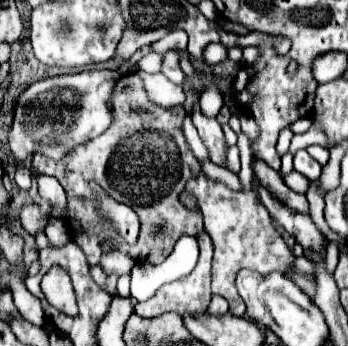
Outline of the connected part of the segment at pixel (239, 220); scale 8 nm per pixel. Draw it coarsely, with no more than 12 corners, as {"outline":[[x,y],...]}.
{"outline":[[204,171],[186,183],[212,237],[212,293],[230,313],[244,267],[284,271],[294,255],[252,189]]}

